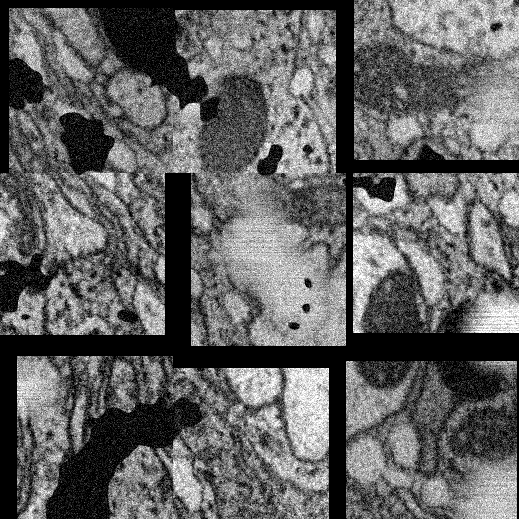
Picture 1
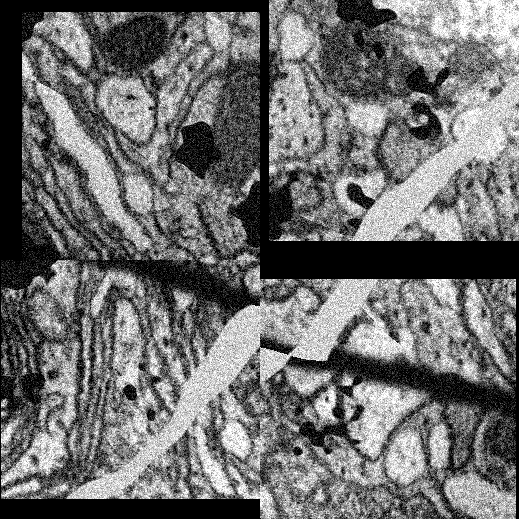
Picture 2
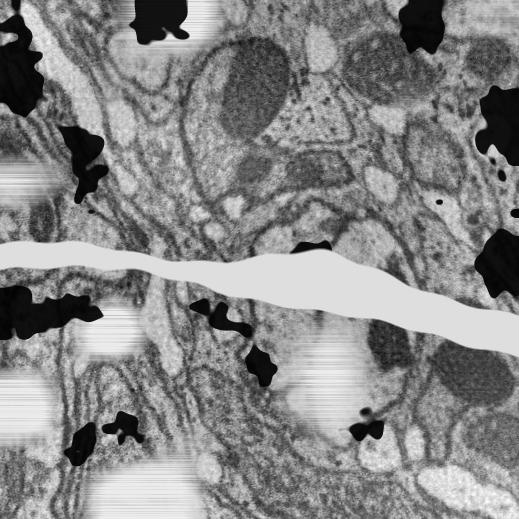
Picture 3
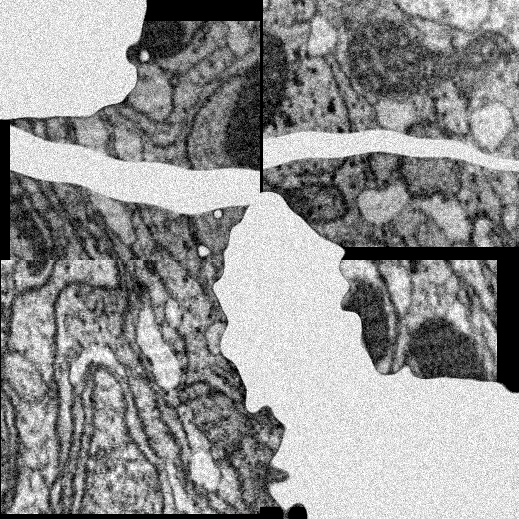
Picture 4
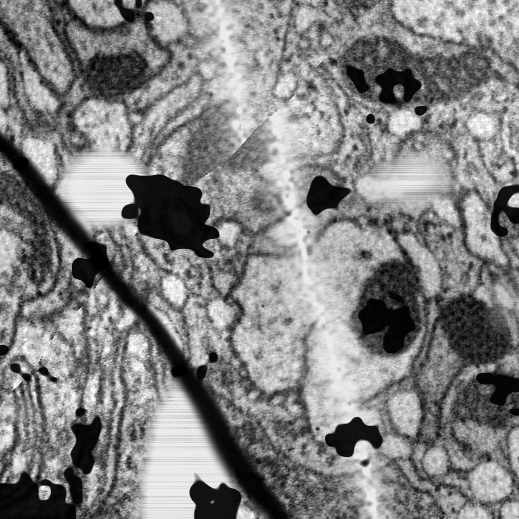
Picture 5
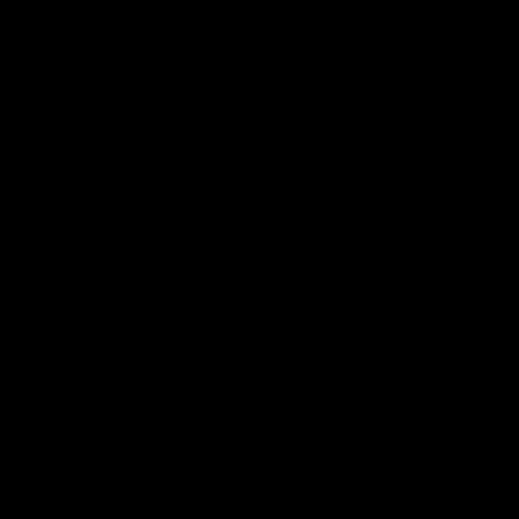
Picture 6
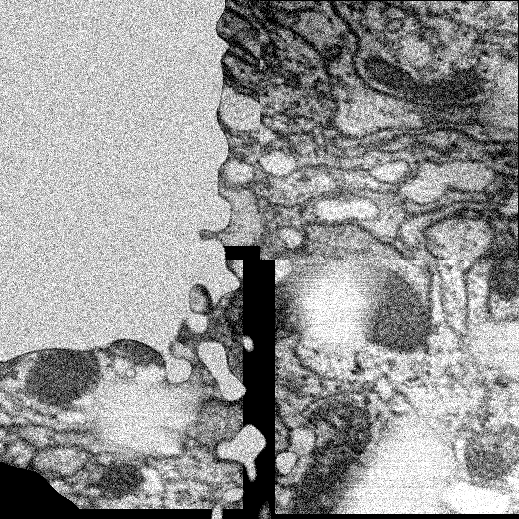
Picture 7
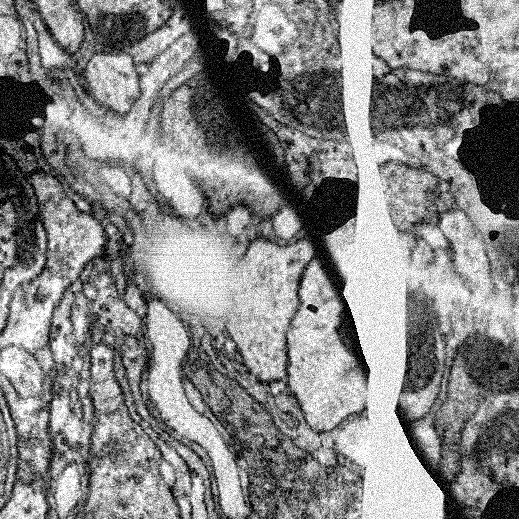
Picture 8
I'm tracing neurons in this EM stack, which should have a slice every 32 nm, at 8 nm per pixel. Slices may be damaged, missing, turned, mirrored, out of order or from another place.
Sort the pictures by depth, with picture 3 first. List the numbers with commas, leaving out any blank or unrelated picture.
3, 2, 4, 1, 5, 7, 8

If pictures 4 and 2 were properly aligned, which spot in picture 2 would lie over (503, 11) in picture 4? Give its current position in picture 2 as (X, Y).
(485, 22)

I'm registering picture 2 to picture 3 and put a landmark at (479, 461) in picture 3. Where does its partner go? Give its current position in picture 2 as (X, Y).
(502, 467)

